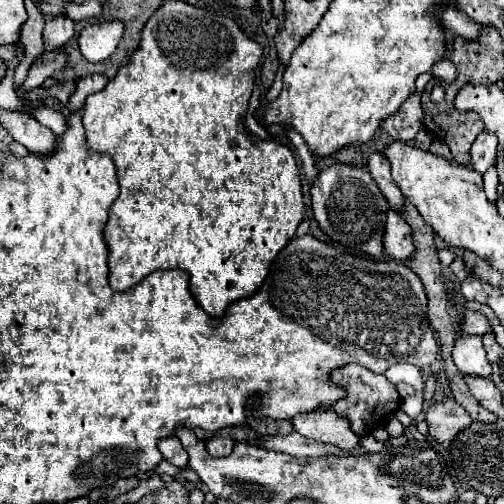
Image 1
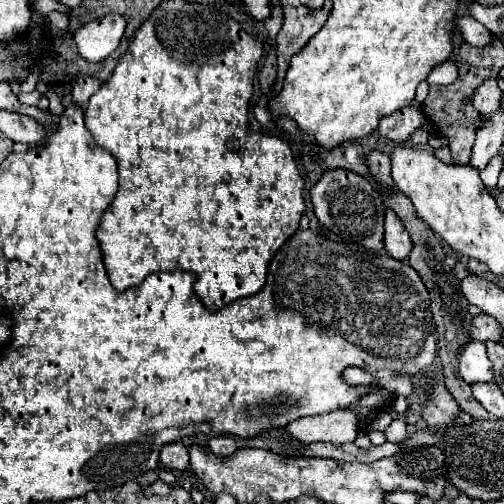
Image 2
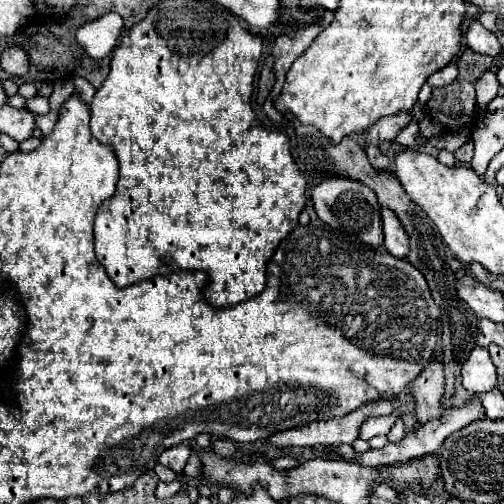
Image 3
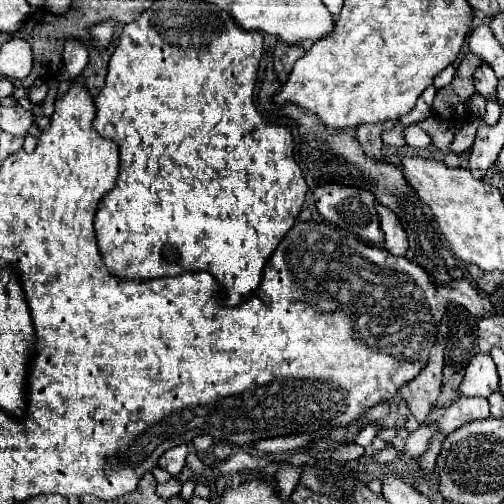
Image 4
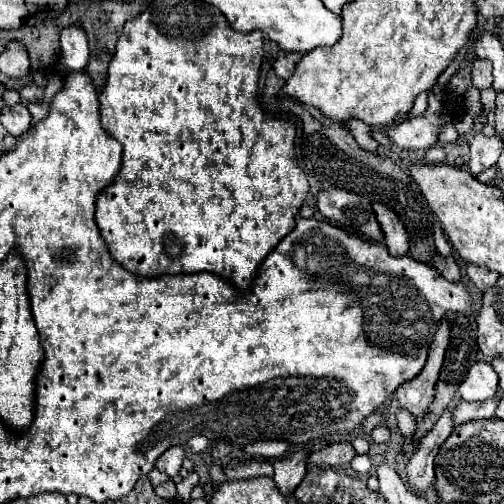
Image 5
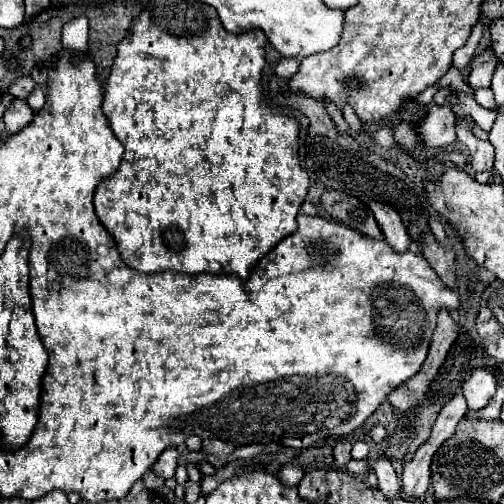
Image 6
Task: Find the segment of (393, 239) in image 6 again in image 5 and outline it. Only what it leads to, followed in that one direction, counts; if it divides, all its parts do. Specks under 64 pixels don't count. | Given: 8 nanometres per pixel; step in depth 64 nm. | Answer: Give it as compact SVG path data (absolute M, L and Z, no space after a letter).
M374 202L372 210L384 232L384 242L386 242L390 254L396 254L396 256L406 254L408 252L408 232L404 228L404 224L400 222L400 218L392 212L392 208L388 208L380 202Z

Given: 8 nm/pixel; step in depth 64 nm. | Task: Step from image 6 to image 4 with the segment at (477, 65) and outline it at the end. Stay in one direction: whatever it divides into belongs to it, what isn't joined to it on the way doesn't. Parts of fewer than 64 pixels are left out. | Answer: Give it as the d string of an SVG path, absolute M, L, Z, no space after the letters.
M482 64L476 68L474 72L474 86L476 90L486 98L488 94L494 94L496 92L496 84L498 84L498 78L494 76L494 70L490 64Z

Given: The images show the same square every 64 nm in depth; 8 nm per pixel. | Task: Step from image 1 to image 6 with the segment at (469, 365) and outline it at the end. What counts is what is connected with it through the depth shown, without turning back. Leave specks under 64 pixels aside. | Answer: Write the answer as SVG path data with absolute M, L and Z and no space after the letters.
M478 368L472 372L470 380L462 386L464 388L464 398L468 400L470 410L482 410L488 406L488 400L496 392L496 378L486 372L486 368Z

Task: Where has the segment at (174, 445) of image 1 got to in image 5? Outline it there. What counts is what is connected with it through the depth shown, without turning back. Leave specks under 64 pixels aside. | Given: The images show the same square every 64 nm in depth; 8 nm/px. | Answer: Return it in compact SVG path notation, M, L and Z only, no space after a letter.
M172 446L156 460L156 468L160 472L166 472L170 478L174 478L180 472L182 460L184 460L184 448L182 446Z

